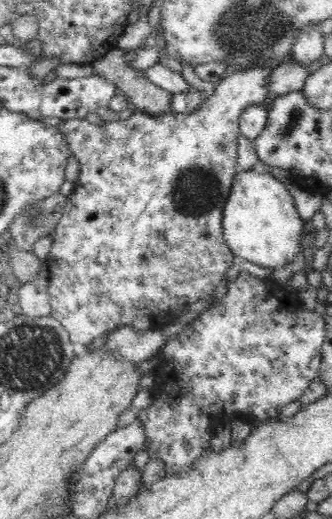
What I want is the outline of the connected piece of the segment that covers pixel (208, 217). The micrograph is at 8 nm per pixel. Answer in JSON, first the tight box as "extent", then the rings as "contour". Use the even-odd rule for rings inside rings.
{"extent":[44,68,274,347],"contour":[[[248,68],[244,71],[236,71],[232,76],[221,79],[212,96],[207,97],[198,107],[198,110],[192,114],[174,113],[171,110],[166,114],[153,117],[134,111],[134,114],[125,120],[106,121],[100,125],[92,124],[85,118],[75,118],[65,120],[58,126],[58,129],[66,135],[71,154],[80,163],[80,174],[79,180],[74,183],[73,192],[68,196],[60,222],[52,233],[53,244],[44,264],[48,266],[48,273],[50,273],[50,278],[48,278],[50,281],[48,295],[50,295],[50,305],[52,306],[50,316],[58,319],[62,327],[68,331],[70,341],[73,344],[81,343],[88,347],[98,336],[109,335],[112,331],[125,327],[142,331],[162,330],[167,324],[180,317],[189,306],[211,296],[217,286],[222,284],[223,275],[226,275],[228,270],[232,268],[235,257],[223,237],[222,216],[223,206],[230,196],[232,182],[234,182],[237,174],[239,120],[245,108],[263,102],[268,95],[267,78],[272,74],[272,70],[274,69]]]}

